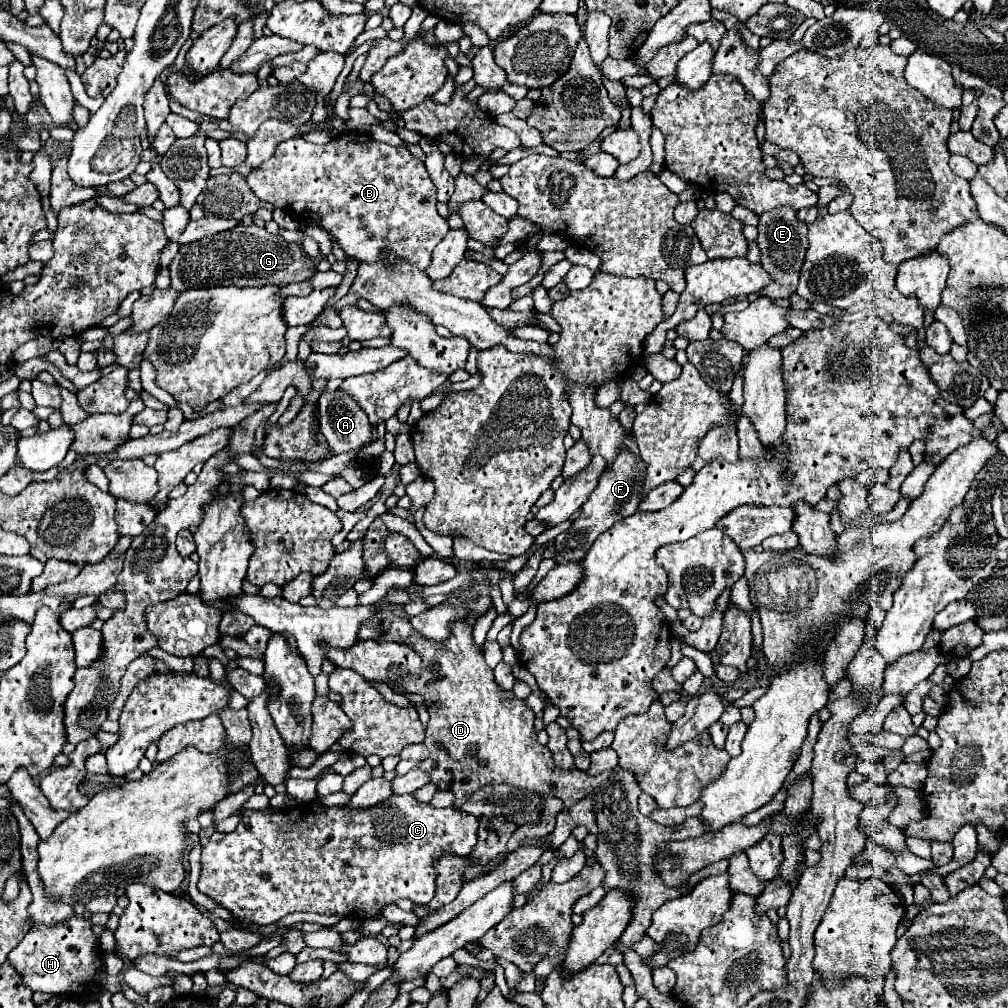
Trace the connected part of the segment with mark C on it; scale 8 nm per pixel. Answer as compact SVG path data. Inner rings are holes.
M411 794L405 796L391 796L385 802L379 802L371 808L365 810L353 810L349 806L323 806L321 802L305 802L305 804L297 804L287 808L287 814L283 812L271 812L267 810L245 810L237 828L227 834L221 842L207 842L201 854L201 878L199 878L199 890L207 896L211 896L215 902L219 902L221 906L225 906L237 920L241 922L253 922L253 924L273 924L279 918L283 918L289 912L319 912L319 914L343 914L343 916L353 916L353 918L375 918L381 914L383 906L387 904L395 904L401 898L411 898L413 904L429 904L435 892L435 878L437 872L433 868L433 862L437 858L441 858L443 854L455 854L455 856L469 856L477 844L477 828L479 822L477 818L459 812L459 810L439 810L433 808L431 804L419 802L417 798L413 798Z

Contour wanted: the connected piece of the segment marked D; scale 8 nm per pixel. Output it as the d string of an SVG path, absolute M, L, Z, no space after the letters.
M379 600L375 608L377 612L373 618L361 624L357 640L397 642L415 650L423 660L419 674L409 674L395 666L391 672L403 688L423 696L427 712L431 714L423 740L431 754L419 768L431 774L431 782L439 786L439 790L449 790L457 796L457 802L465 802L469 790L505 782L517 788L537 790L541 796L553 794L561 798L565 806L575 806L613 776L615 770L589 776L577 768L561 770L555 764L549 748L537 742L537 732L533 728L535 714L525 706L525 700L503 690L495 682L493 670L485 664L483 650L475 646L471 636L473 628L467 622L451 622L449 638L445 642L433 642L413 630L403 606Z

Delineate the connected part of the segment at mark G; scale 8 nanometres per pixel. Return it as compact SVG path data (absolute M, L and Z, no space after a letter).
M239 224L233 230L183 244L173 258L171 286L179 292L201 286L267 286L309 280L317 272L317 264L299 244L285 242L279 234L269 234L255 224Z

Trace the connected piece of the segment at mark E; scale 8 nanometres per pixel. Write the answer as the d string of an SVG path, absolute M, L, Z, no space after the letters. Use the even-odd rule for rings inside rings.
M781 206L769 212L763 212L759 216L759 224L757 224L759 236L757 236L757 244L761 250L761 266L773 276L773 284L769 284L763 294L769 298L789 298L795 290L797 290L797 280L799 280L799 270L803 266L805 260L805 252L807 252L807 226L805 222L801 222L797 218L797 210L793 210L791 206Z

